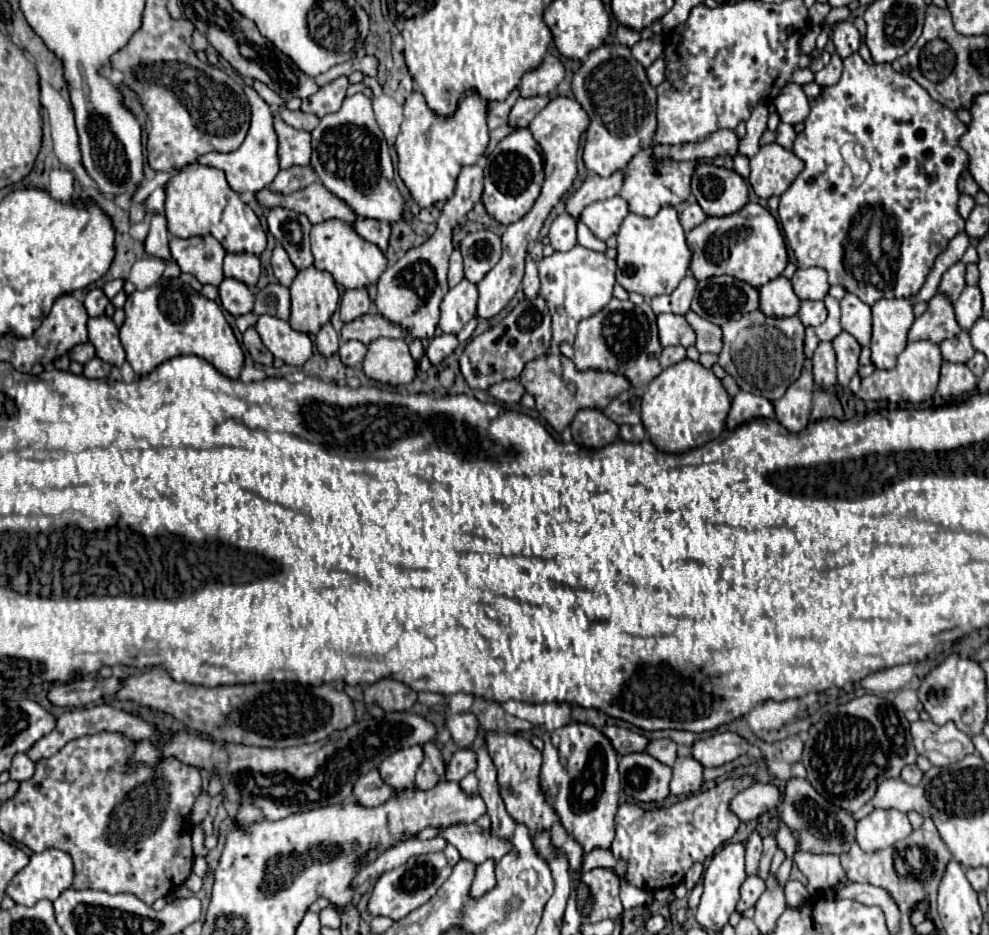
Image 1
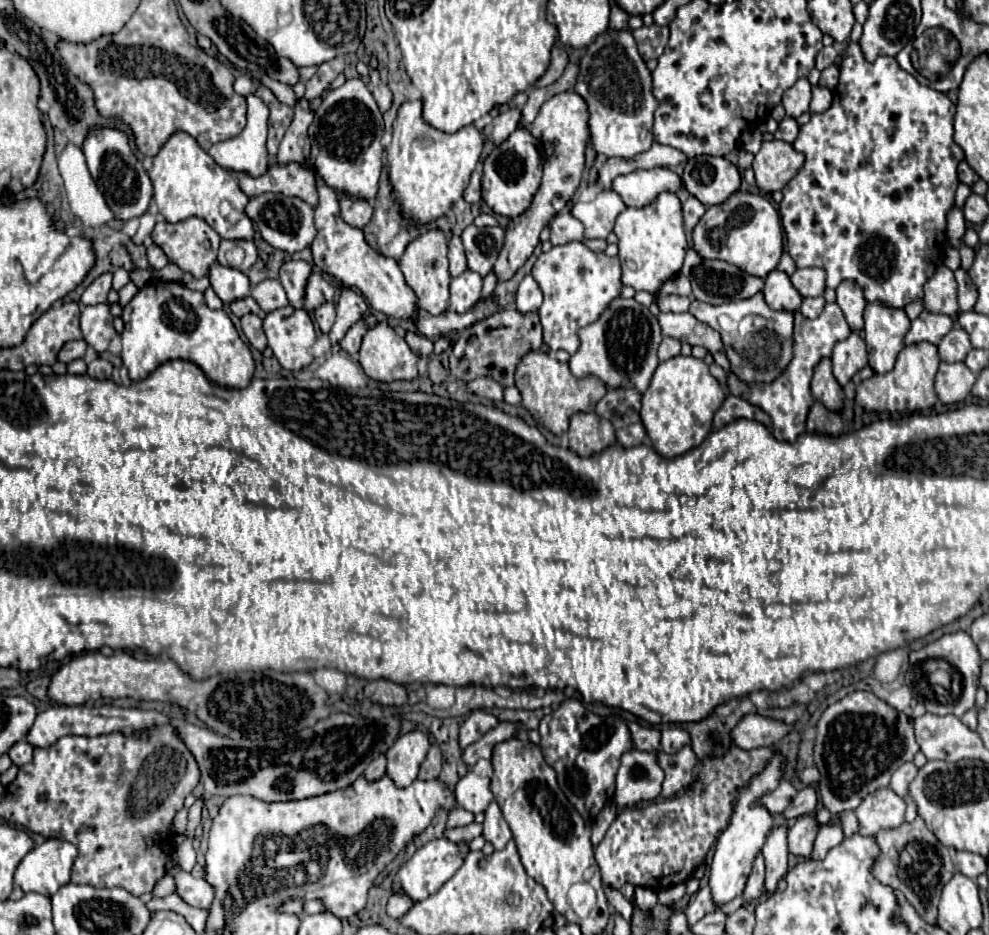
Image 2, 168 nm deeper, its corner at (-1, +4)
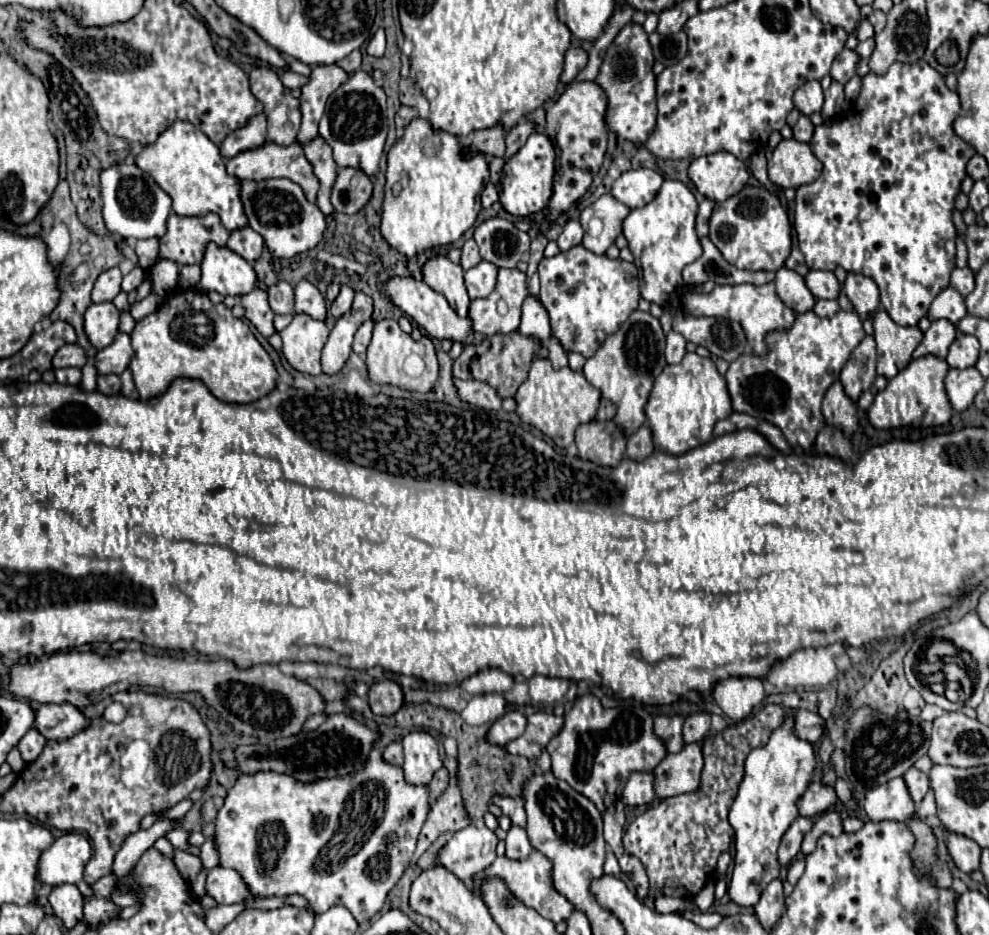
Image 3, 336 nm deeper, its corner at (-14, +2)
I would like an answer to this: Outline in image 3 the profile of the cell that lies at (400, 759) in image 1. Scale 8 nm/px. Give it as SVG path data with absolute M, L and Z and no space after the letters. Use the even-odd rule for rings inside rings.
M409 732L403 738L405 750L405 780L409 784L429 784L433 774L443 766L437 750L437 742L427 732Z

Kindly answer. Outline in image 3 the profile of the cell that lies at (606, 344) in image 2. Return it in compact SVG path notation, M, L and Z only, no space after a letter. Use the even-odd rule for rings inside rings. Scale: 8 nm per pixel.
M635 310L629 320L605 340L605 344L595 352L595 356L587 360L583 368L585 378L601 392L603 398L615 404L617 412L613 422L617 424L617 428L623 430L625 436L631 436L639 426L645 424L643 406L647 402L647 394L651 392L655 378L667 366L663 358L663 342L665 334L661 330L659 320L653 318L649 312Z

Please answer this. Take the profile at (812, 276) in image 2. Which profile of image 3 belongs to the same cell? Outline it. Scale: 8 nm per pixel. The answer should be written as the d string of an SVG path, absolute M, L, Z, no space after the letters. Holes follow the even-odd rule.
M809 270L809 274L805 276L805 284L813 292L815 298L833 298L833 300L837 300L839 292L841 292L839 280L829 270Z

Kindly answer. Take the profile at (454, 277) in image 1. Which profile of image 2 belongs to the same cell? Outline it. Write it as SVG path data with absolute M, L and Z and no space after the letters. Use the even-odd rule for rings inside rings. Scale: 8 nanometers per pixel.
M452 236L450 246L448 246L448 260L450 260L450 276L456 278L460 276L468 266L466 266L466 256L464 256L464 246L458 236Z

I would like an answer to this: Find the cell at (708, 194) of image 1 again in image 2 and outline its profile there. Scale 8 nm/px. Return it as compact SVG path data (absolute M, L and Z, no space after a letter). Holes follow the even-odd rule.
M694 156L686 162L682 174L686 190L706 206L726 202L740 188L738 168L722 156Z

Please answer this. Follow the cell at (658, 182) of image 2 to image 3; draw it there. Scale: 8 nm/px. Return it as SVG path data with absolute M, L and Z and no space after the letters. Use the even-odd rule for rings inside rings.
M649 168L627 170L613 182L611 196L629 208L639 208L655 198L661 184L663 176L657 174L655 170Z

